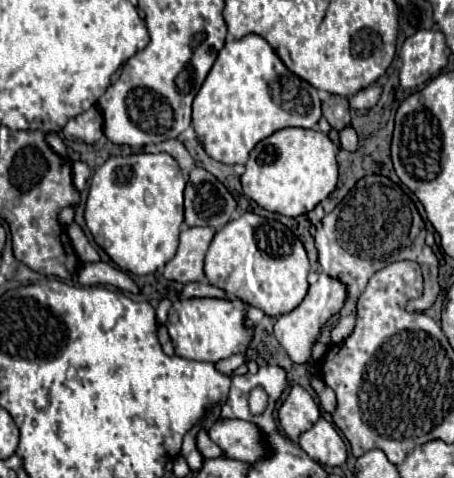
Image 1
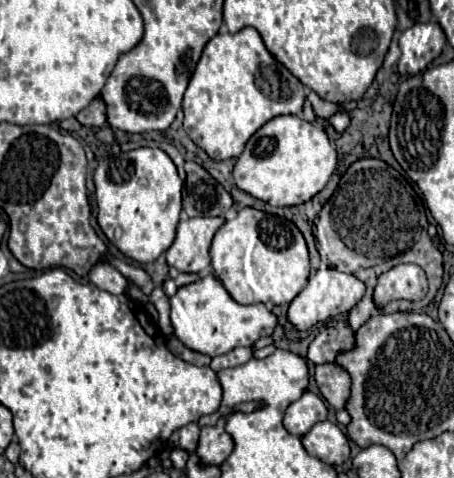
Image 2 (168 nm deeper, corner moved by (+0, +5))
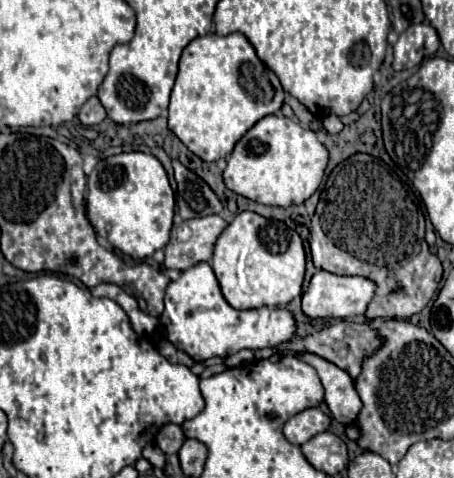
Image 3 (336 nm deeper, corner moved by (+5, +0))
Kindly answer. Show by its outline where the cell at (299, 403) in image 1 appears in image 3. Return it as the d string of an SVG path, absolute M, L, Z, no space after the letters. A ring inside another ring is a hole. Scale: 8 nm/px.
M308 407L284 423L284 437L294 445L302 445L316 433L326 431L328 425L328 415L324 415L318 407Z

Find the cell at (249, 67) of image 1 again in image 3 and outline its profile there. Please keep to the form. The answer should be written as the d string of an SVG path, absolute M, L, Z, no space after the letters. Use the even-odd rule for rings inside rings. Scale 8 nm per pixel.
M242 33L196 37L180 57L176 85L170 97L168 127L202 161L218 161L232 153L240 137L262 117L274 115L284 105L284 89L256 55Z

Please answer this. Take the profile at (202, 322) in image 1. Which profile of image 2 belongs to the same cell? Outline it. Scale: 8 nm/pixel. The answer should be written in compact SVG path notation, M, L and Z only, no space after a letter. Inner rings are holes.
M213 272L193 284L181 286L177 294L169 300L169 304L175 336L187 348L207 354L211 358L227 354L237 346L253 346L255 340L259 340L261 336L271 336L277 326L277 316L267 310L265 304L237 304L225 290L221 280L213 276Z

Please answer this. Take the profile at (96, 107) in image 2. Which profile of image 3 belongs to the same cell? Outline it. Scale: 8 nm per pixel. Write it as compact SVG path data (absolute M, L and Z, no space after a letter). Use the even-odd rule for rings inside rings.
M90 97L90 99L82 105L82 109L80 109L80 113L78 113L78 119L80 119L80 123L86 125L86 127L98 125L98 123L102 123L102 121L106 119L104 107L100 105L98 97Z

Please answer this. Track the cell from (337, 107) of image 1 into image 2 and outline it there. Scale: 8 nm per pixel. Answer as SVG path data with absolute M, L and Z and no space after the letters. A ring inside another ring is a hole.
M307 90L305 92L307 94L307 100L311 102L311 106L313 106L313 112L319 116L319 118L331 118L337 110L343 110L341 106L337 106L337 104L331 104L331 102L325 102L325 100L321 100L313 90Z

